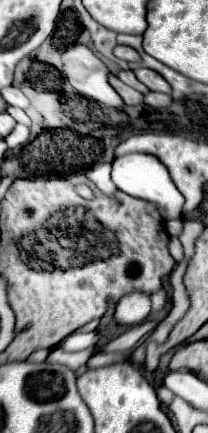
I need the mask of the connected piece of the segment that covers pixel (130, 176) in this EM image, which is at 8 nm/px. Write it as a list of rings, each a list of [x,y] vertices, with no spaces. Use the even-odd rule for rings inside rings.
[[[130,153],[130,155],[116,157],[112,161],[112,181],[120,191],[124,191],[132,197],[140,197],[144,201],[156,203],[162,219],[168,221],[168,219],[182,217],[184,197],[180,195],[180,191],[176,191],[176,185],[172,183],[172,179],[168,179],[168,169],[156,157],[146,155],[146,153]]]

